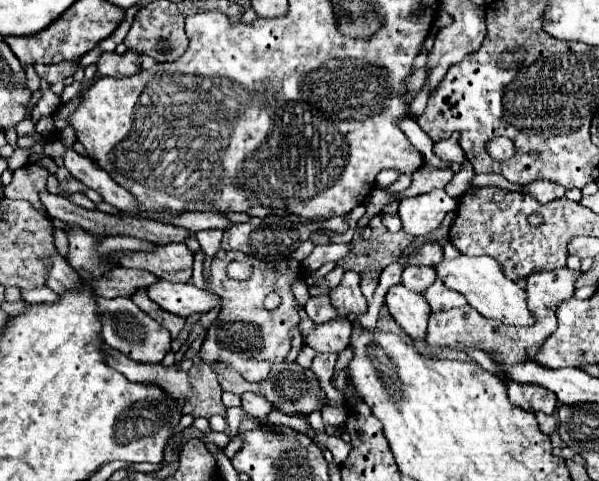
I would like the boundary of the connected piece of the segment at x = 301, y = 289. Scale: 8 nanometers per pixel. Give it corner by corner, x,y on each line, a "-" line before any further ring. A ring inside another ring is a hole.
297,279
297,281
293,283
293,295
295,295
295,299
299,301
301,307
303,307
305,301
309,299
309,291
307,291
307,285
305,285
303,279

